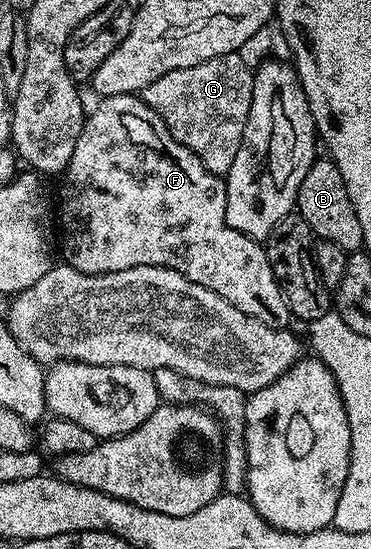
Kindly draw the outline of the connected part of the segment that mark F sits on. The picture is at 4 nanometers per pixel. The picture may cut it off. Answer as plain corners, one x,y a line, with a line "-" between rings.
136,94
132,95
106,95
100,100
97,108
90,110
85,116
85,124
79,133
79,141
75,141
75,153
71,153
71,161
63,172
61,183
61,215
59,211
59,231
65,234
65,259
70,267
79,269
79,273
88,275
102,275
103,273
119,273
123,269
135,269
136,267
166,267
172,271
178,271
187,281
195,281
195,285
203,285
203,289
211,289
219,297
223,297
235,309
242,311
246,317
255,317
255,321
263,321
263,325
288,328
291,323
289,306
275,281
275,273
271,269
271,261
267,261
267,253
264,246
258,240
239,233
239,229
231,229
227,225
227,193
225,192
225,179
222,176
211,173
167,129
167,125
145,104
144,99

